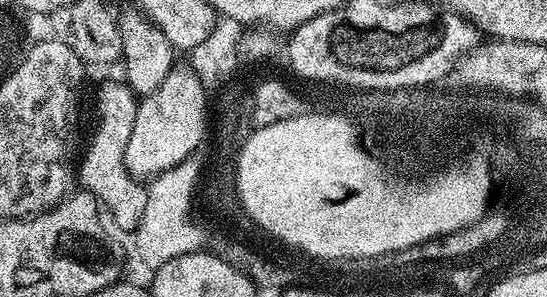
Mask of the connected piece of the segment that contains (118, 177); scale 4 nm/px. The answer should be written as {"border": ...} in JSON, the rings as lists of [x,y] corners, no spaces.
{"border":[[[124,82],[118,84],[105,84],[97,92],[97,116],[101,121],[89,140],[89,145],[84,145],[83,155],[79,160],[79,184],[84,191],[97,197],[98,201],[113,216],[117,216],[117,224],[126,234],[137,231],[139,222],[143,222],[143,210],[147,210],[147,188],[142,181],[136,179],[127,170],[125,155],[127,154],[127,142],[131,139],[131,129],[135,127],[135,114],[137,113],[138,97],[134,96],[129,85]]]}

